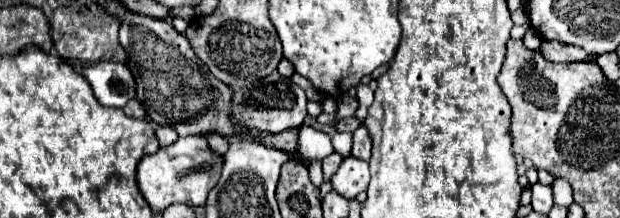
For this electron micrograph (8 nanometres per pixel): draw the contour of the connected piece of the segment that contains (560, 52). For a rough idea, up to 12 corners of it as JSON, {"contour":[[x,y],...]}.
{"contour":[[542,41],[540,53],[552,63],[592,61],[574,45]]}

